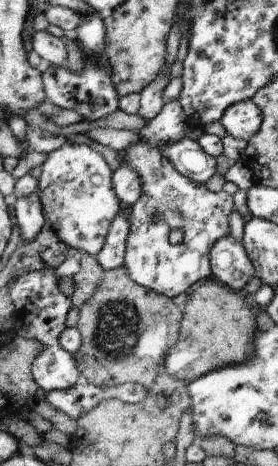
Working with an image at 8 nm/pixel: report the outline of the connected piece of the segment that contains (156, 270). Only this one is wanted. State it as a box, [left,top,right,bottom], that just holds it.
[123,99,234,298]

